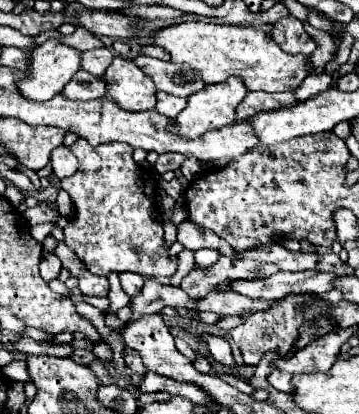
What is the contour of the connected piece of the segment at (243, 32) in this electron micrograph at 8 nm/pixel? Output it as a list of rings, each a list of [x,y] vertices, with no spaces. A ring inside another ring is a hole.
[[[190,21],[190,23],[158,29],[152,35],[152,41],[154,45],[162,47],[170,55],[172,63],[188,65],[192,71],[196,71],[206,85],[220,83],[236,75],[244,79],[244,85],[248,91],[276,93],[276,91],[290,91],[298,87],[302,79],[308,75],[308,71],[304,69],[304,65],[308,63],[308,57],[284,53],[262,29]]]

